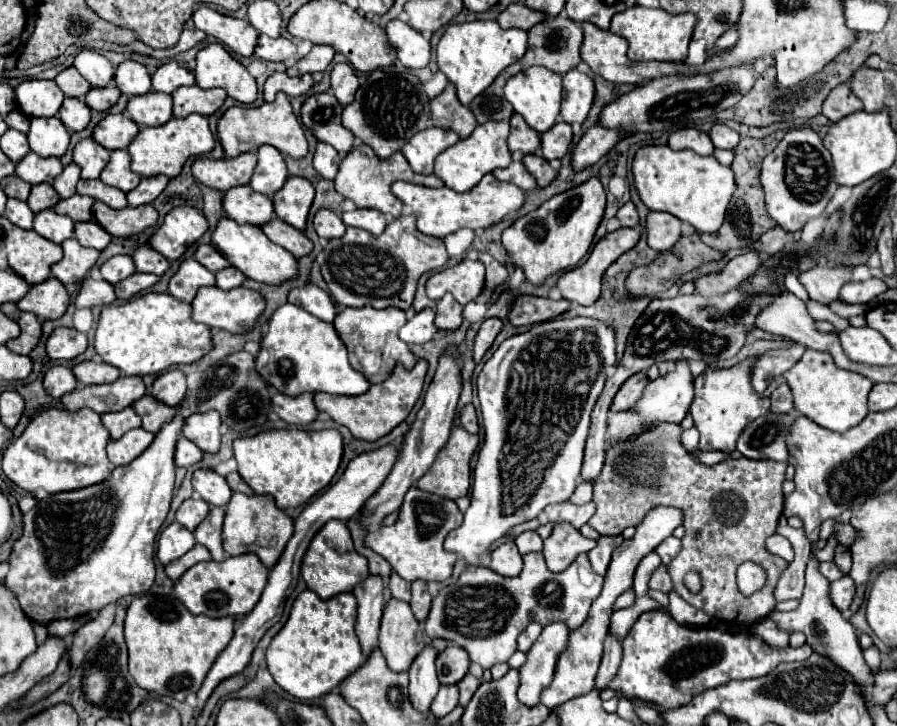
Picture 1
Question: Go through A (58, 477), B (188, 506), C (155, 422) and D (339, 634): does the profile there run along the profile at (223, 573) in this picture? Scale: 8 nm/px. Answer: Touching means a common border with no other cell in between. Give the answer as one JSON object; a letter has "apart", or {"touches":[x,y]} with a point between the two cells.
{"A":"apart","B":"apart","C":"apart","D":"apart"}

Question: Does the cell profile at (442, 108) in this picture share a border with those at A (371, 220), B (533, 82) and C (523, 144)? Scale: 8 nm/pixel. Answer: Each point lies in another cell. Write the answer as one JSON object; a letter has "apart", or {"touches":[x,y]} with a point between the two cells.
{"A":"apart","B":"apart","C":"apart"}

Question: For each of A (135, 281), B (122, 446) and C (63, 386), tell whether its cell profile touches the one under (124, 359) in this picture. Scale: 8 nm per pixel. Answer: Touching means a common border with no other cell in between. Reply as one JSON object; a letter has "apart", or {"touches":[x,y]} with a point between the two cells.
{"A":{"touches":[133,296]},"B":"apart","C":"apart"}

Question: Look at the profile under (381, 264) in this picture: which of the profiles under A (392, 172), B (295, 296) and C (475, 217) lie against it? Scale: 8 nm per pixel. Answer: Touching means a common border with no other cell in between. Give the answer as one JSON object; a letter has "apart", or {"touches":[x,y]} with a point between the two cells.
{"A":{"touches":[398,216]},"B":{"touches":[332,298]},"C":{"touches":[421,231]}}

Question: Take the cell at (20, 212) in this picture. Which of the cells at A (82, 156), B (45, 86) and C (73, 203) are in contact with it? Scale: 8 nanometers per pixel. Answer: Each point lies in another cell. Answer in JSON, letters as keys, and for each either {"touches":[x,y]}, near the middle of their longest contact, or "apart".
{"A":"apart","B":"apart","C":"apart"}

